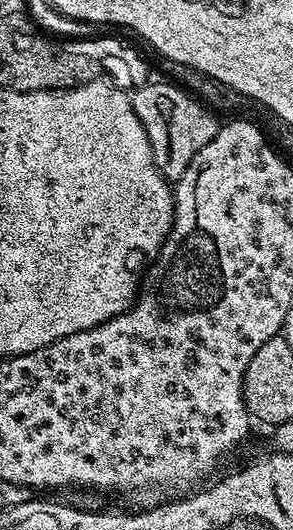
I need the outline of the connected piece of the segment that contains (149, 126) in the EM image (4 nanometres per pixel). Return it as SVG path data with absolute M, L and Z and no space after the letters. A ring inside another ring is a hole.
M147 81L133 89L134 112L136 117L140 117L140 125L144 125L144 133L148 133L158 172L168 181L184 177L184 169L192 165L192 157L196 157L196 153L200 153L200 149L204 149L204 145L216 137L220 123L214 120L215 112L199 102L193 94L170 81Z

